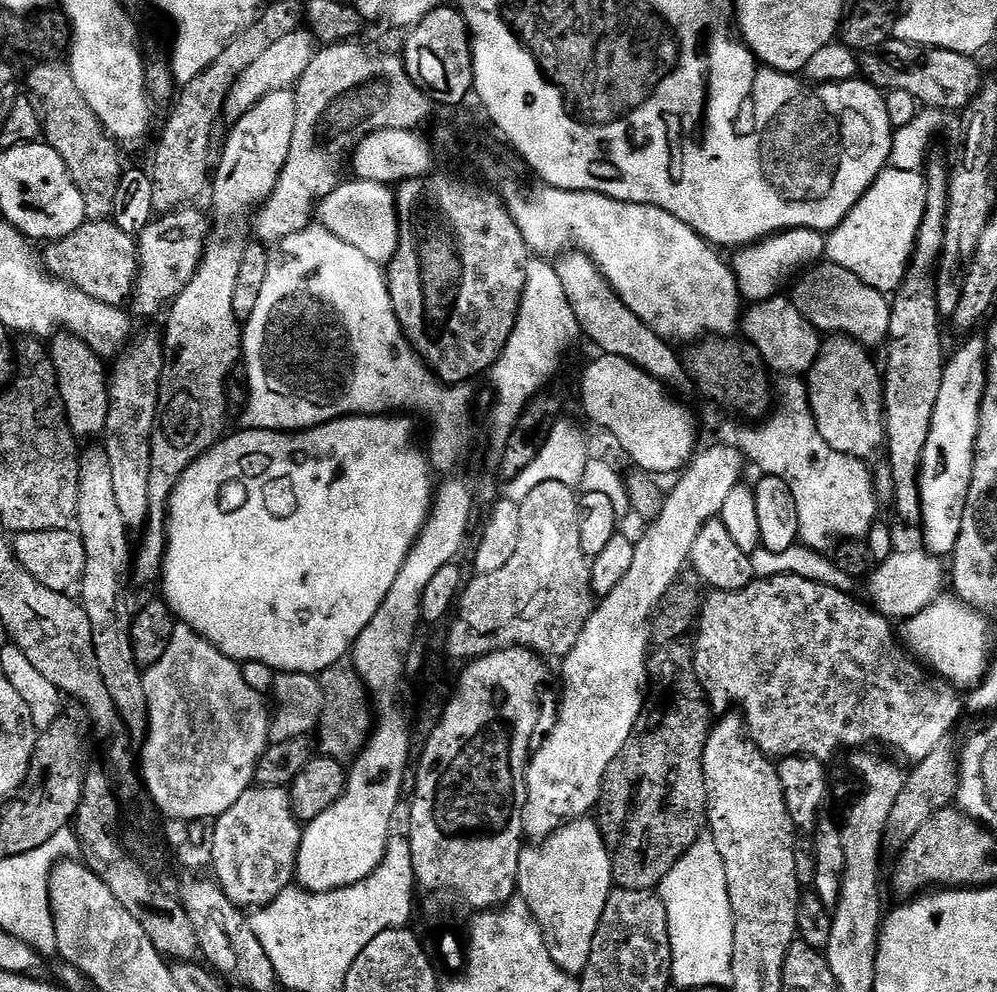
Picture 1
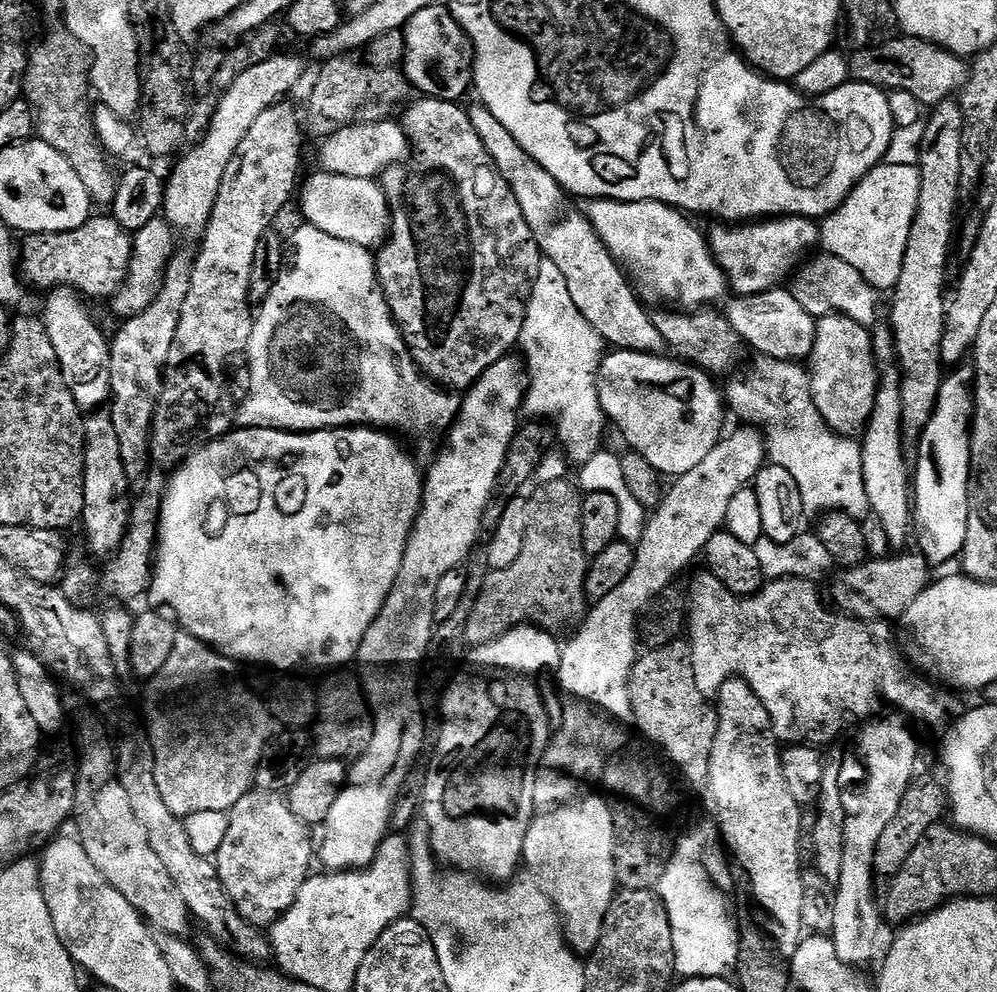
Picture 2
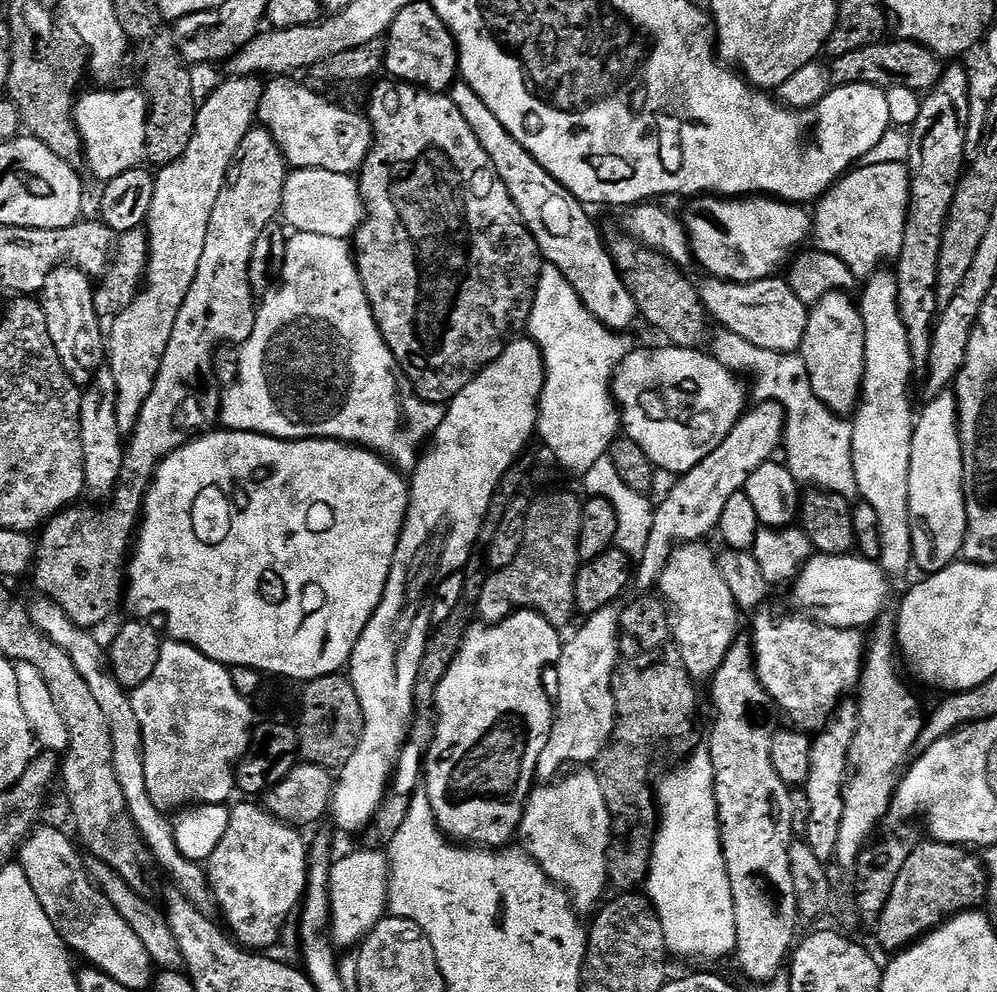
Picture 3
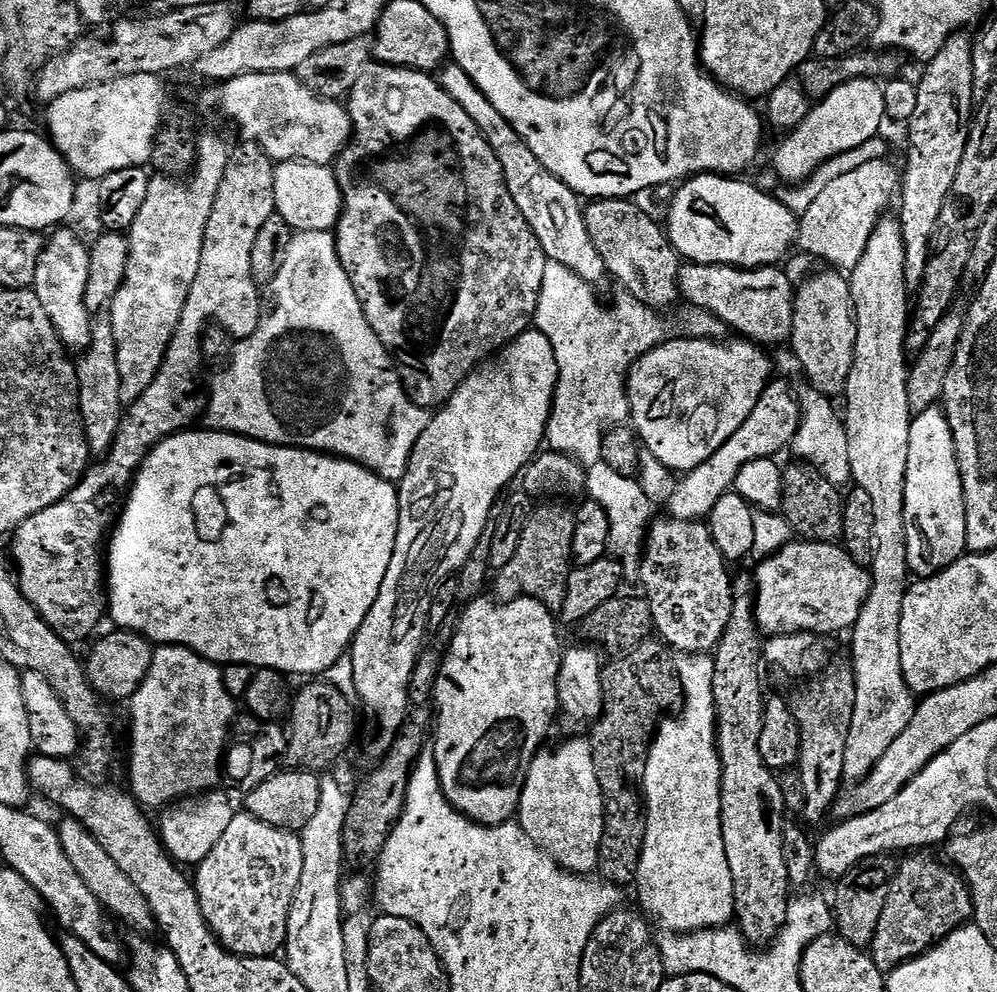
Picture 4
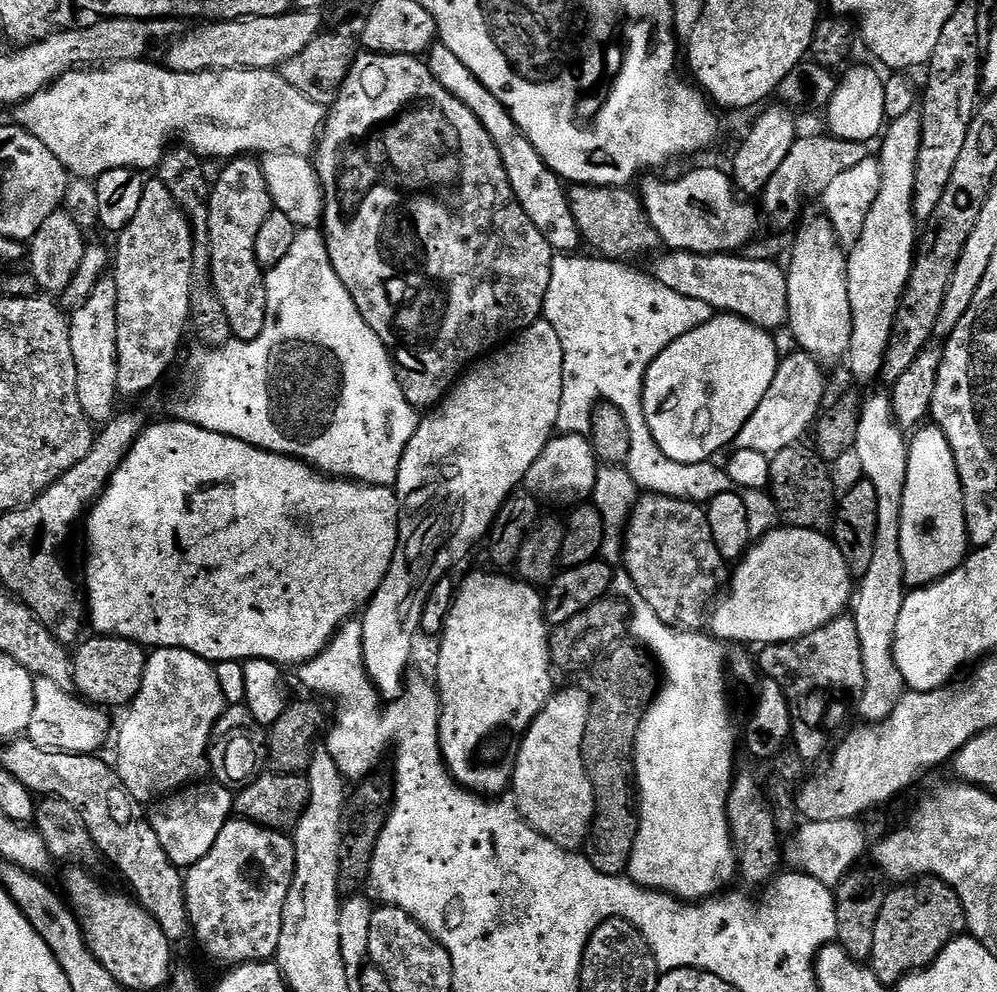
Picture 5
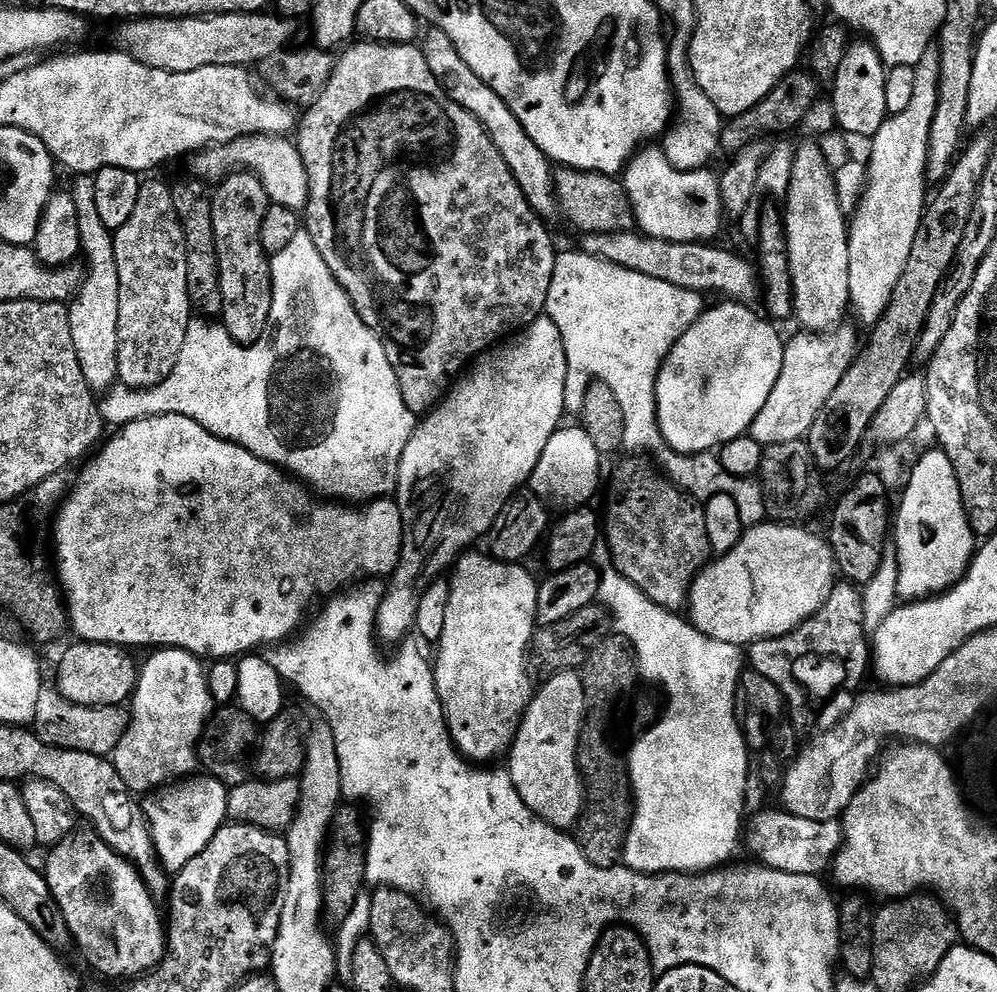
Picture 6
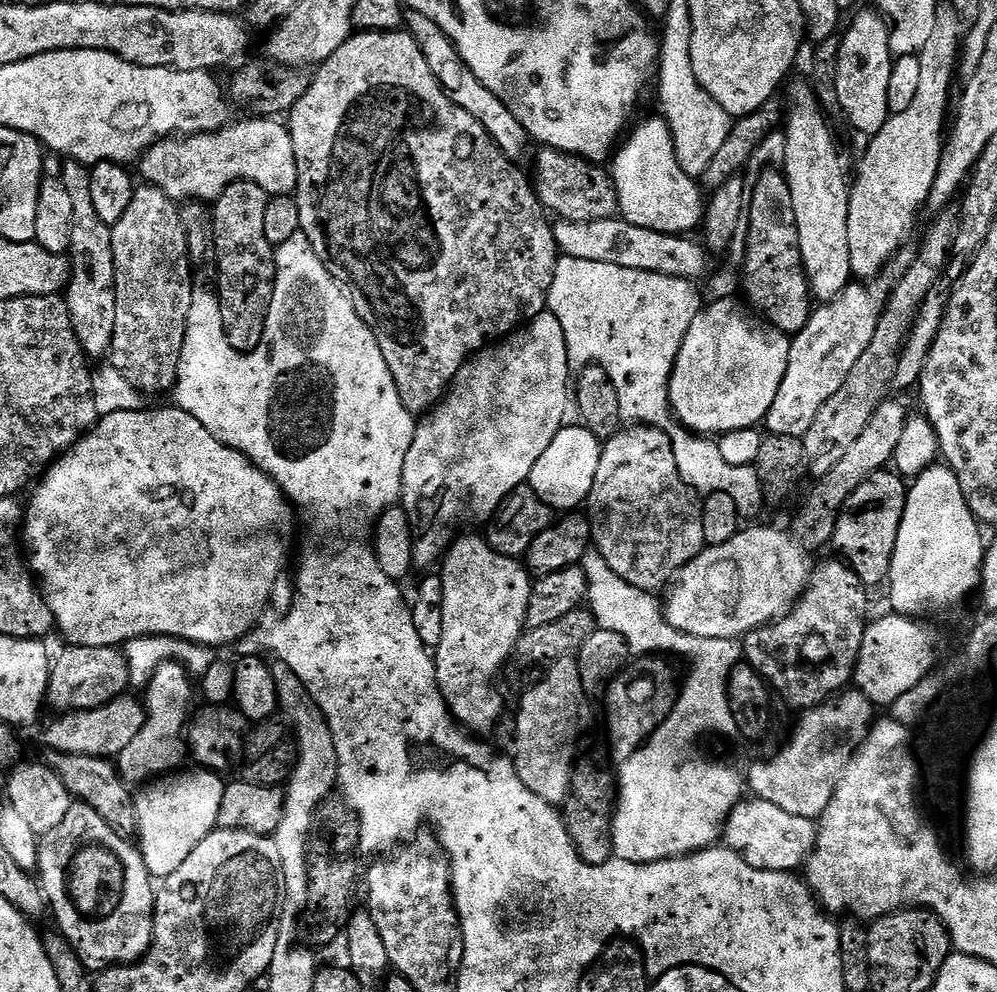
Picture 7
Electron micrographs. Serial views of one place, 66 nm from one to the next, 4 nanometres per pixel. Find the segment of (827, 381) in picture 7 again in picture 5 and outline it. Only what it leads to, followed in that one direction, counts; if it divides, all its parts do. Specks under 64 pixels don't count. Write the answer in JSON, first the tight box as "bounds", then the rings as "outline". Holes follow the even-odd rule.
{"bounds":[734,350,825,457],"outline":[[[796,350],[793,353],[793,356],[785,355],[781,359],[778,370],[774,374],[774,382],[770,382],[770,390],[766,390],[766,398],[762,398],[762,402],[758,402],[758,410],[754,410],[754,414],[748,419],[746,426],[742,426],[742,430],[736,435],[734,444],[737,449],[758,450],[771,457],[773,454],[787,448],[797,447],[803,441],[800,439],[807,432],[809,435],[810,429],[817,423],[822,412],[820,403],[824,400],[825,369],[819,360],[815,360],[807,352]]]}

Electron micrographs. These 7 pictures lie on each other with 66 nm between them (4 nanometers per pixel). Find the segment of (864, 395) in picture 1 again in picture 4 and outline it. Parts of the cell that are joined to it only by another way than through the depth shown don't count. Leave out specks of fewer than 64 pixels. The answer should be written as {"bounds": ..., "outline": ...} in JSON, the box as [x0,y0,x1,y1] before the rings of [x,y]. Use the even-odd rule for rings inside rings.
{"bounds":[790,270,858,398],"outline":[[[836,270],[827,271],[809,275],[795,293],[790,351],[798,358],[800,372],[808,375],[807,383],[825,396],[836,398],[843,393],[854,366],[858,326],[849,277]]]}

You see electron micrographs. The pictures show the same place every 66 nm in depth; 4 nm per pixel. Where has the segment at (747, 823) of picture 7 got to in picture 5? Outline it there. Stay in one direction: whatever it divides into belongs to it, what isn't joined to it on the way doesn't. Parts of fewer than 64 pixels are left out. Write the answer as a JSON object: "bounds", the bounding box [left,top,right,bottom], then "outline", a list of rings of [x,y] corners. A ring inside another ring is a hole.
{"bounds":[782,819,870,890],"outline":[[[859,819],[839,820],[838,822],[810,820],[801,823],[782,848],[782,856],[788,864],[787,867],[797,872],[804,872],[810,878],[818,878],[822,886],[834,890],[848,877],[848,873],[861,863],[859,862],[860,855],[864,851],[864,855],[869,851],[870,840],[868,844],[868,836],[864,833],[864,828],[860,823]]]}

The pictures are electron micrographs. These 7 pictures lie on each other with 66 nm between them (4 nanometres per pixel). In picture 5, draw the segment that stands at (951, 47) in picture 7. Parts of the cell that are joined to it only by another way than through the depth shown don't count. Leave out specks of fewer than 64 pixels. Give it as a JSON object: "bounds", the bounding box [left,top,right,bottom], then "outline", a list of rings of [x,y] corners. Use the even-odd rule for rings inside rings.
{"bounds":[846,111,921,380],"outline":[[[919,111],[902,114],[902,118],[887,125],[878,155],[881,189],[866,216],[861,237],[847,253],[852,333],[846,365],[856,380],[872,380],[884,371],[884,355],[892,337],[894,318],[912,273],[912,261],[916,259],[918,221],[912,203],[921,142]]]}

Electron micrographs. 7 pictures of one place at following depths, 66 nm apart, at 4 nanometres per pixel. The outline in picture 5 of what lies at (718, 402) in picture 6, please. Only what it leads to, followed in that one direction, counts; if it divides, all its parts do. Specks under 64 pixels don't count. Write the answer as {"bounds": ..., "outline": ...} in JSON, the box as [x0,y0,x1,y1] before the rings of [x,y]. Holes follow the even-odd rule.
{"bounds":[642,314,782,464],"outline":[[[716,314],[710,322],[699,324],[694,330],[682,334],[682,338],[670,342],[670,346],[654,358],[644,375],[642,406],[654,442],[666,457],[684,464],[711,461],[715,452],[735,441],[742,426],[746,426],[754,410],[758,410],[758,402],[766,398],[766,390],[770,390],[770,382],[774,382],[774,374],[780,365],[782,356],[776,353],[772,336],[771,331],[754,326],[741,316]]]}

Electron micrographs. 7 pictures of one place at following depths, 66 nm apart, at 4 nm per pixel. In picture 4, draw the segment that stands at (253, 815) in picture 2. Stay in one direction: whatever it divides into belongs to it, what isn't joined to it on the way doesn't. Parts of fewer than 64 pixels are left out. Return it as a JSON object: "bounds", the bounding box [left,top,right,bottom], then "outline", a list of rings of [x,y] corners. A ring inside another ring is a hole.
{"bounds":[194,814,302,956],"outline":[[[247,814],[233,815],[226,834],[218,838],[218,846],[210,850],[208,857],[195,869],[194,883],[202,914],[208,927],[216,935],[222,947],[235,956],[276,956],[288,939],[288,919],[298,890],[298,878],[302,878],[302,842],[299,835],[281,828],[258,822]]]}

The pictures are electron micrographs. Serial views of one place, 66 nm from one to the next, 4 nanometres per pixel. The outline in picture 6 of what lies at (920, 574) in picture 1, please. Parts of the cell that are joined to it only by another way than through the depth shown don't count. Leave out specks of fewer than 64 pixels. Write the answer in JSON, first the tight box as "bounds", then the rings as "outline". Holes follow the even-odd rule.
{"bounds":[686,522,838,646],"outline":[[[763,522],[749,527],[734,550],[713,559],[696,575],[696,581],[688,591],[686,605],[686,616],[690,623],[702,634],[718,638],[718,642],[741,646],[785,636],[799,624],[805,624],[824,605],[838,580],[838,565],[831,543],[806,529],[804,526],[779,522]]]}

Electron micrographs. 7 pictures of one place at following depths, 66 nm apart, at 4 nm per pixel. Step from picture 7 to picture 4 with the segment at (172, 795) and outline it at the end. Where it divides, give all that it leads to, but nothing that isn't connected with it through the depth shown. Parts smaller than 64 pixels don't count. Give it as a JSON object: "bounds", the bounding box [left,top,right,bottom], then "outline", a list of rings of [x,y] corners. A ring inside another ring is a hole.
{"bounds":[158,790,234,866],"outline":[[[213,790],[198,796],[189,796],[163,809],[164,816],[158,820],[158,835],[168,855],[181,866],[199,866],[218,846],[218,838],[226,834],[234,815],[232,804],[224,790]]]}

